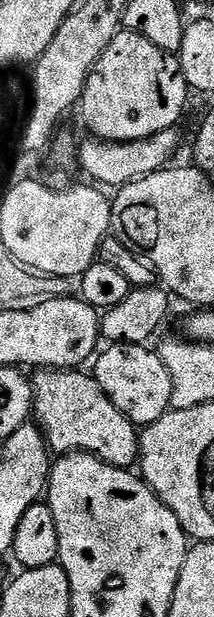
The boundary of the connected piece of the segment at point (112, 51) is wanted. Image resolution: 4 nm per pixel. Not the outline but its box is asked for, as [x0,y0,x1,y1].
[78,29,190,142]

